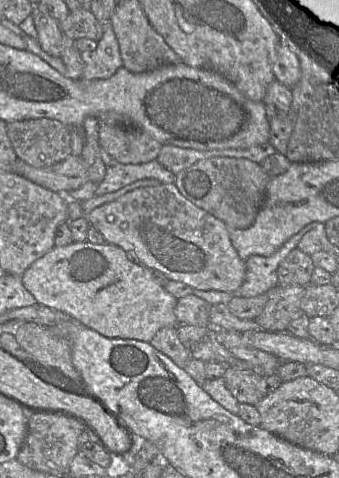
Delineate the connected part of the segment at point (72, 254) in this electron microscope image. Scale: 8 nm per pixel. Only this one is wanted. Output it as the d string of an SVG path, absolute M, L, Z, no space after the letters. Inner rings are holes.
M85 241L55 246L21 277L38 304L62 311L107 338L150 343L160 329L179 325L174 312L177 299L153 279L151 269L114 244Z

